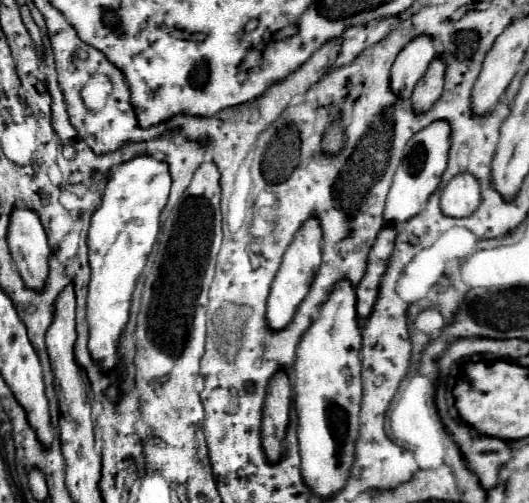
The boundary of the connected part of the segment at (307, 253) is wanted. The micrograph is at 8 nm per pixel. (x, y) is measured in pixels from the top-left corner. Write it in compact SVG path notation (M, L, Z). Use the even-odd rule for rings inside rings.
M311 215L301 225L301 229L295 233L291 245L287 247L287 251L283 255L283 261L281 261L281 267L279 267L279 271L275 275L273 285L271 285L271 295L269 295L269 301L267 301L267 321L269 321L269 327L273 327L273 329L285 327L291 321L297 305L309 293L313 277L315 277L315 273L317 273L317 269L321 265L321 243L323 243L321 221L319 221L319 217Z

